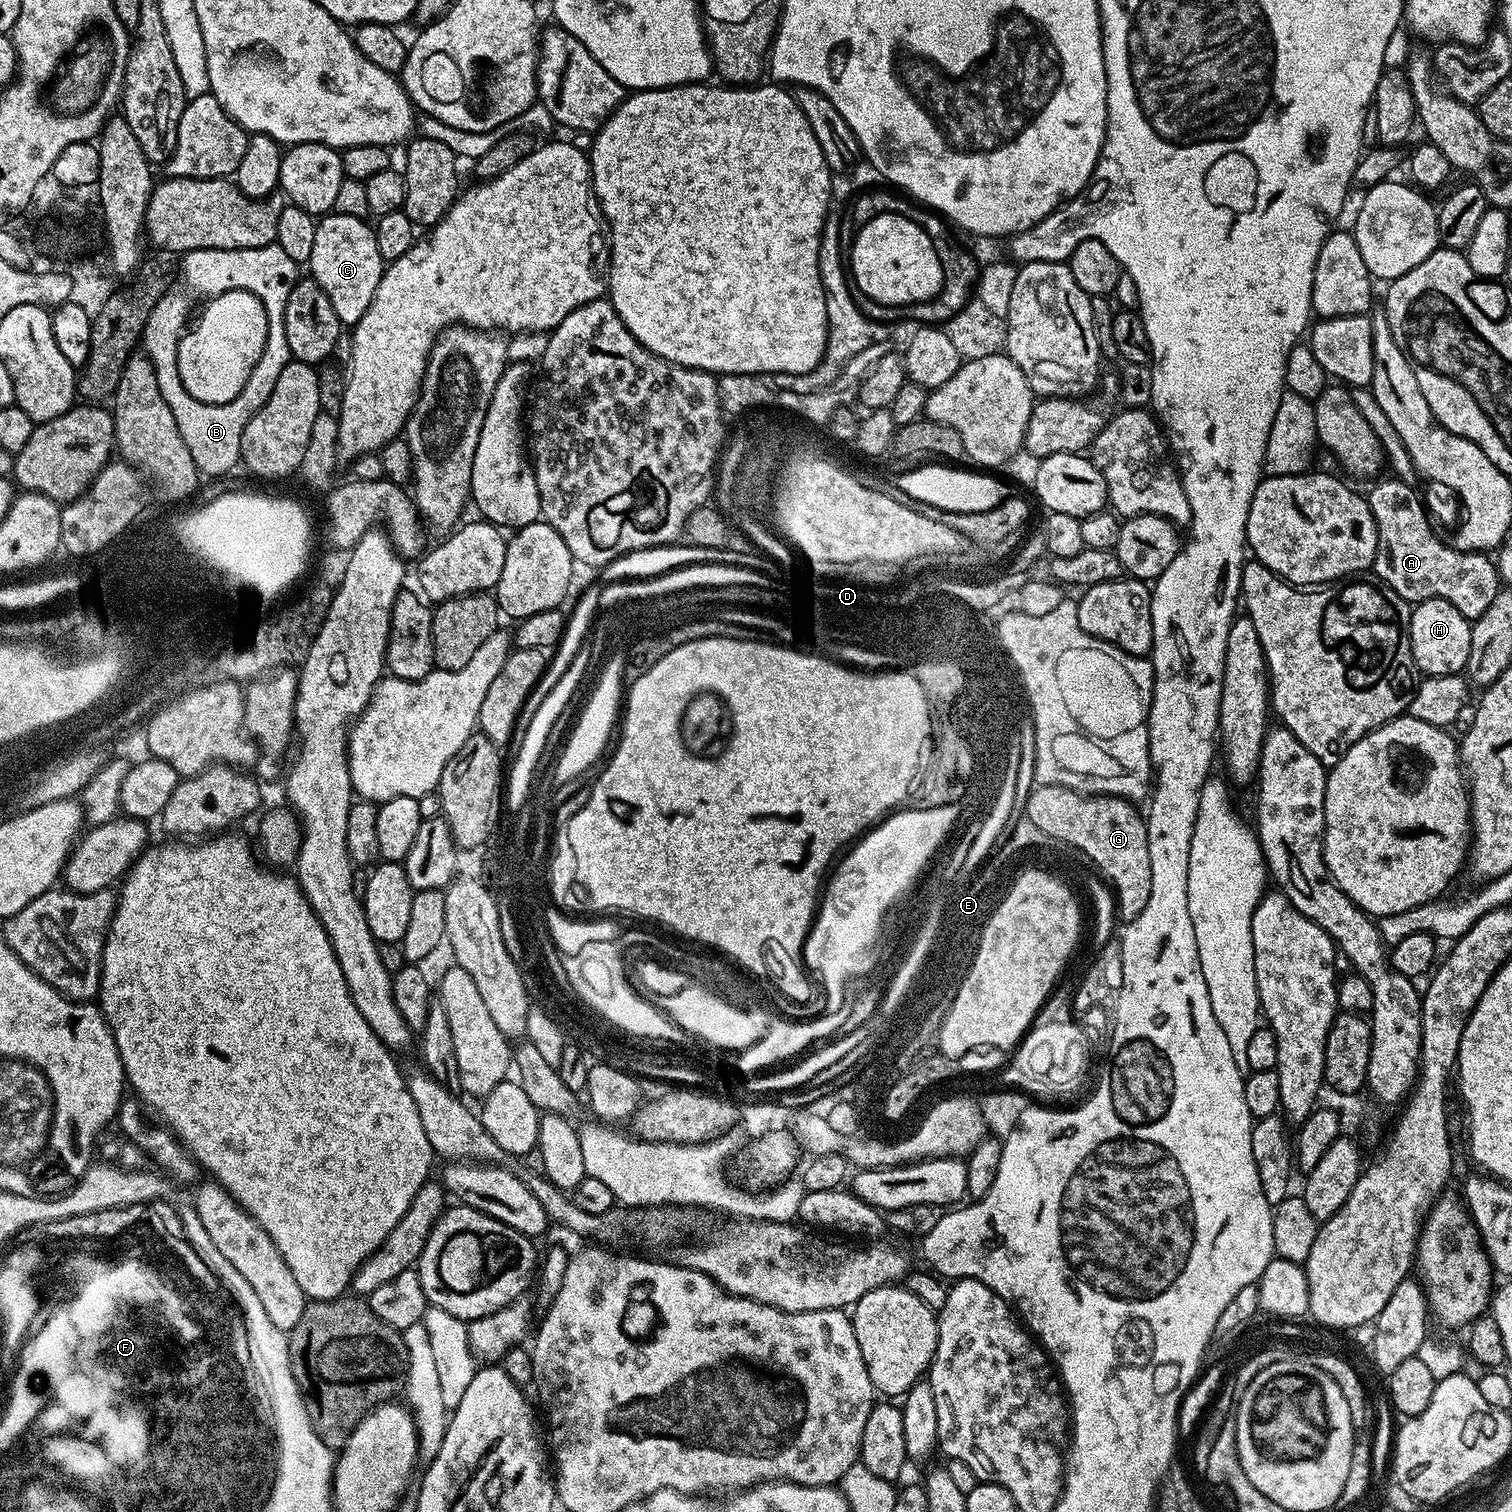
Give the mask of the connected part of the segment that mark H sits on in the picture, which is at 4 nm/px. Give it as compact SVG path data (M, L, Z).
M1434 597L1419 601L1410 618L1410 646L1417 669L1424 676L1454 676L1463 673L1470 658L1472 626L1450 602Z

